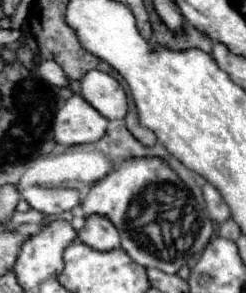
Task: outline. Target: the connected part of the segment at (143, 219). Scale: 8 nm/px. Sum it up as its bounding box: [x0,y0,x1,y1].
[81,157,213,273]

